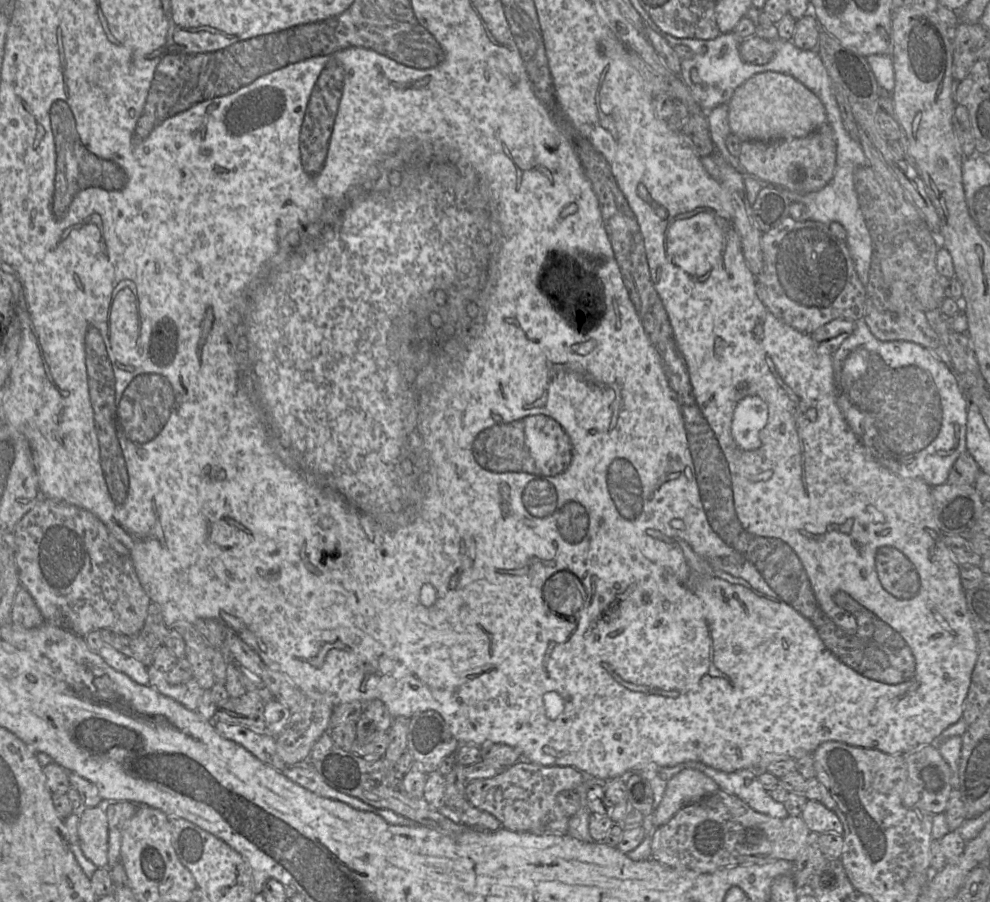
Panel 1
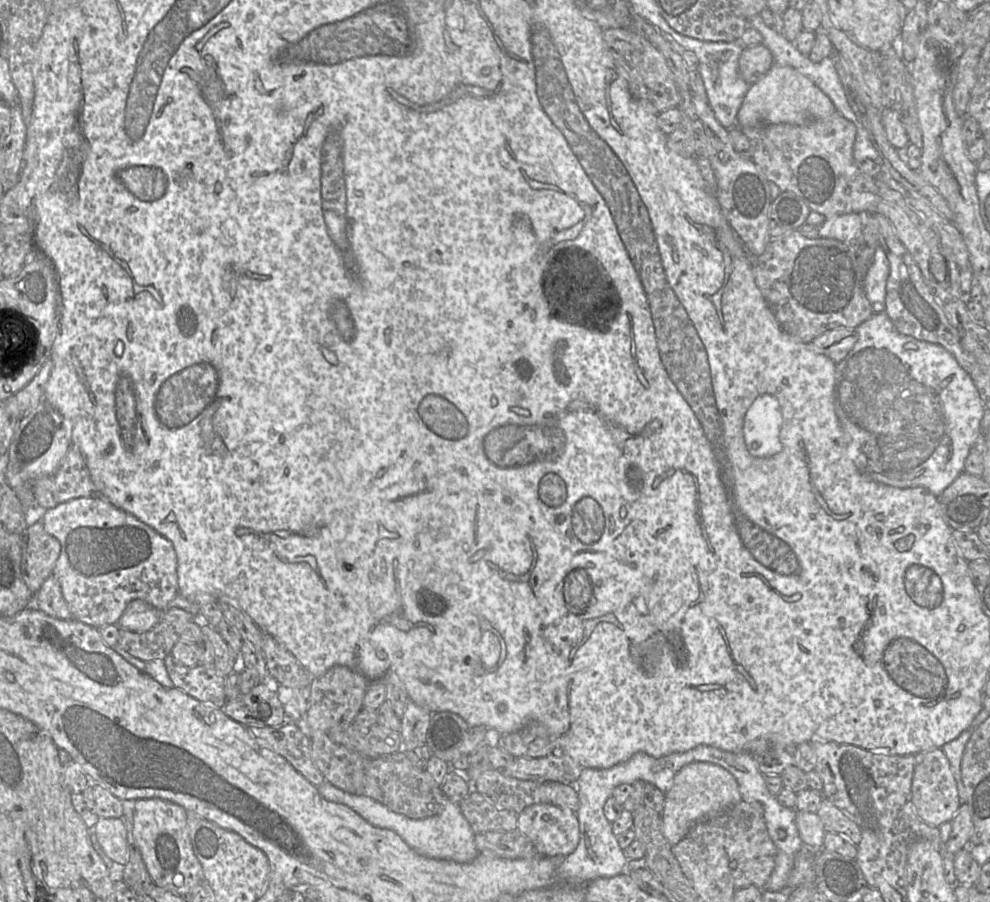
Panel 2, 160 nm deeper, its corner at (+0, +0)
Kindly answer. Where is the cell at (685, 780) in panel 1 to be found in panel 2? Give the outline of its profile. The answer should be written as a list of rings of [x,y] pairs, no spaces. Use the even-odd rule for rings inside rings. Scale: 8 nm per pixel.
[[[710,762],[689,763],[675,775],[672,787],[665,793],[661,812],[663,834],[673,846],[686,836],[696,822],[724,812],[741,800],[737,780],[729,771]]]

